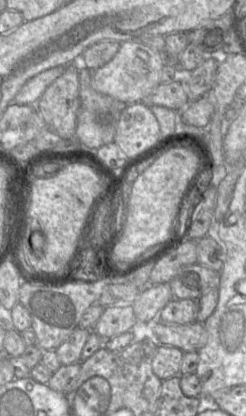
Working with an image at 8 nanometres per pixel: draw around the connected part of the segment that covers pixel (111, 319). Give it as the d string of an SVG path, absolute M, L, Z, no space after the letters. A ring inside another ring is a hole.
M115 305L104 309L92 332L103 340L129 332L137 323L132 305Z

